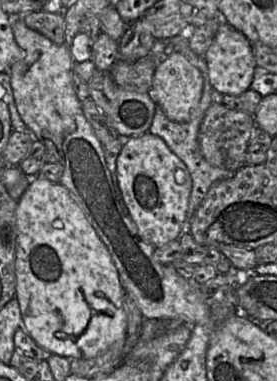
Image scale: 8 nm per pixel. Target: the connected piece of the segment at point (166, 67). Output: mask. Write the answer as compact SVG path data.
M173 52L156 68L149 95L165 115L174 122L184 123L191 118L203 93L203 76L198 68L179 52Z

